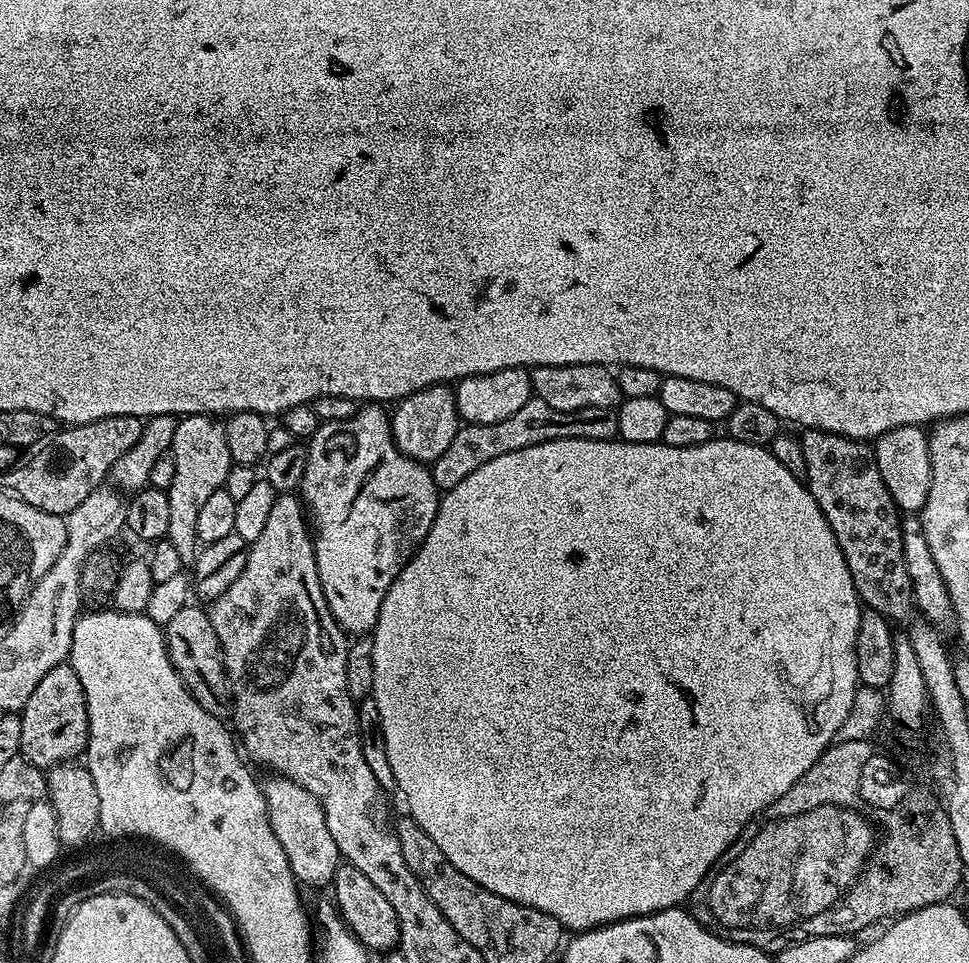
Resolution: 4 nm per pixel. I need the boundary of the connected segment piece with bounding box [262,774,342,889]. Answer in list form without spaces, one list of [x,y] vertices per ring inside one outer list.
[[[269,775],[263,781],[266,810],[270,818],[270,830],[274,830],[274,838],[282,842],[282,850],[286,850],[286,858],[290,862],[290,870],[301,885],[309,884],[312,888],[327,889],[332,883],[334,874],[340,869],[342,857],[334,837],[326,826],[326,814],[322,810],[322,802],[310,794],[310,790],[298,786],[298,782],[290,782],[285,776]]]

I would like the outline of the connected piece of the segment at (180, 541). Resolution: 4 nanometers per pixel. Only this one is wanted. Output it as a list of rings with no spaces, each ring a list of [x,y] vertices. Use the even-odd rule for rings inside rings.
[[[181,416],[176,421],[174,442],[170,449],[174,458],[174,482],[166,489],[170,498],[170,530],[167,539],[183,558],[195,557],[198,551],[196,523],[206,498],[214,490],[223,488],[226,474],[230,474],[233,463],[230,446],[226,446],[226,430],[214,416]]]

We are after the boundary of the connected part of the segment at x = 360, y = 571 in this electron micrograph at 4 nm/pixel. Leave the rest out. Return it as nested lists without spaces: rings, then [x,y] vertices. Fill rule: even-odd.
[[[364,406],[345,420],[321,423],[320,429],[307,441],[306,474],[302,474],[302,482],[298,489],[307,515],[310,517],[310,532],[314,537],[318,578],[322,582],[322,594],[326,598],[326,606],[330,606],[330,614],[336,619],[341,630],[352,638],[369,635],[375,629],[378,614],[382,610],[382,602],[386,598],[394,578],[398,578],[398,574],[408,565],[412,555],[416,553],[416,549],[426,538],[436,517],[442,495],[441,489],[436,487],[429,465],[419,460],[411,460],[410,457],[398,450],[392,437],[392,422],[389,413],[387,411],[384,413],[380,408],[383,407]]]

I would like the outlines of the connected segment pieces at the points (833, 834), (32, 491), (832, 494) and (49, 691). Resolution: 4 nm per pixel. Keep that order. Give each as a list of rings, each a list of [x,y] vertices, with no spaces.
[[[820,808],[820,812],[808,812],[808,816],[796,816],[796,820],[784,820],[784,824],[764,828],[760,836],[755,836],[756,840],[751,840],[752,844],[748,842],[748,852],[744,852],[744,856],[736,856],[736,860],[732,860],[728,868],[720,868],[716,876],[709,872],[705,874],[704,880],[690,897],[693,918],[717,936],[735,940],[737,944],[750,944],[758,930],[776,924],[788,927],[789,920],[820,911],[855,876],[861,856],[868,850],[856,844],[856,840],[864,840],[864,836],[868,836],[868,832],[864,832],[866,827],[860,816],[852,816],[852,812]]]
[[[139,416],[98,418],[98,422],[61,427],[25,464],[5,474],[3,487],[22,502],[46,510],[46,514],[65,517],[109,479],[114,462],[142,438],[143,429],[144,420]]]
[[[817,428],[807,429],[803,433],[802,443],[806,454],[808,495],[812,501],[818,502],[824,521],[830,522],[830,530],[834,532],[834,538],[838,538],[838,546],[842,546],[842,554],[846,558],[846,566],[850,566],[850,574],[854,578],[861,605],[882,614],[889,622],[908,619],[911,621],[914,597],[910,570],[906,570],[906,554],[902,550],[902,513],[894,498],[890,498],[890,490],[886,490],[886,482],[882,482],[882,474],[878,474],[875,451],[867,443]]]
[[[65,662],[54,666],[42,677],[42,682],[34,686],[34,694],[26,698],[26,706],[18,714],[22,726],[19,755],[24,756],[34,766],[47,770],[55,764],[66,764],[85,755],[88,747],[88,711],[86,710],[86,694],[82,690],[82,682],[78,682],[78,674],[71,663]]]

